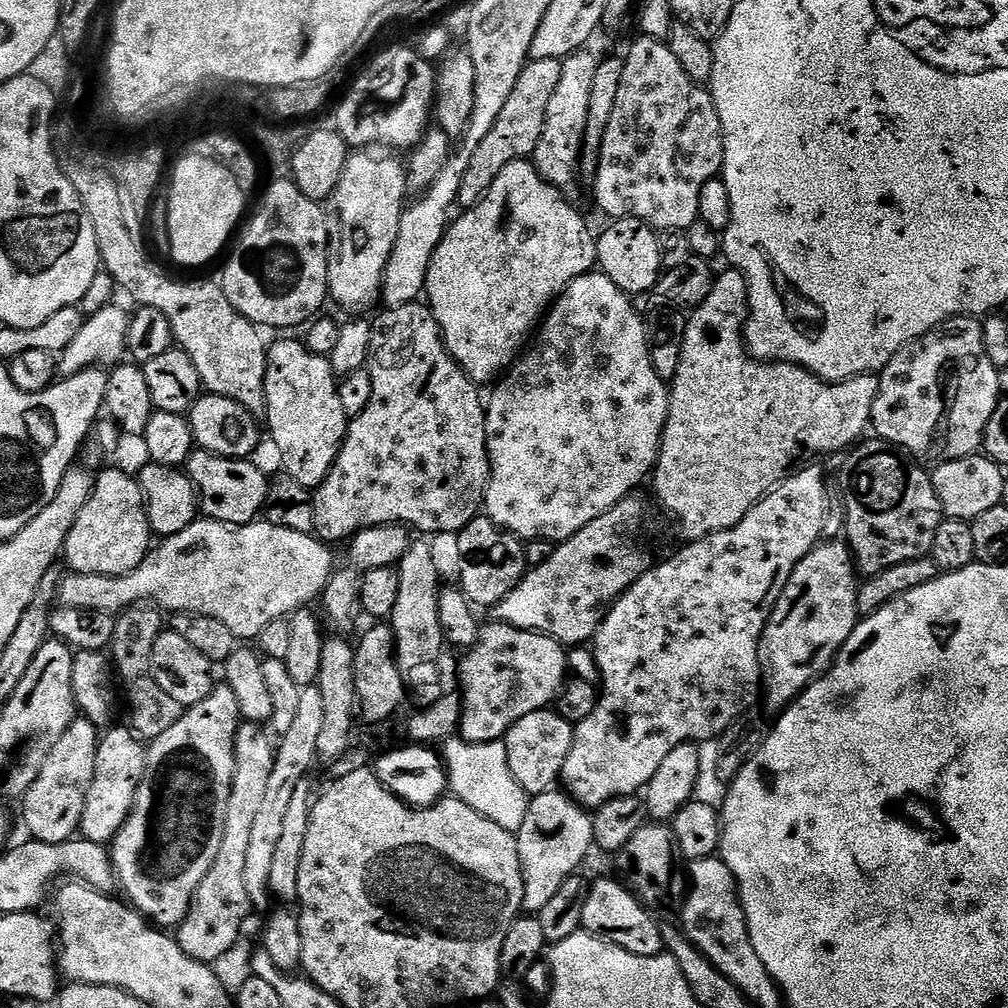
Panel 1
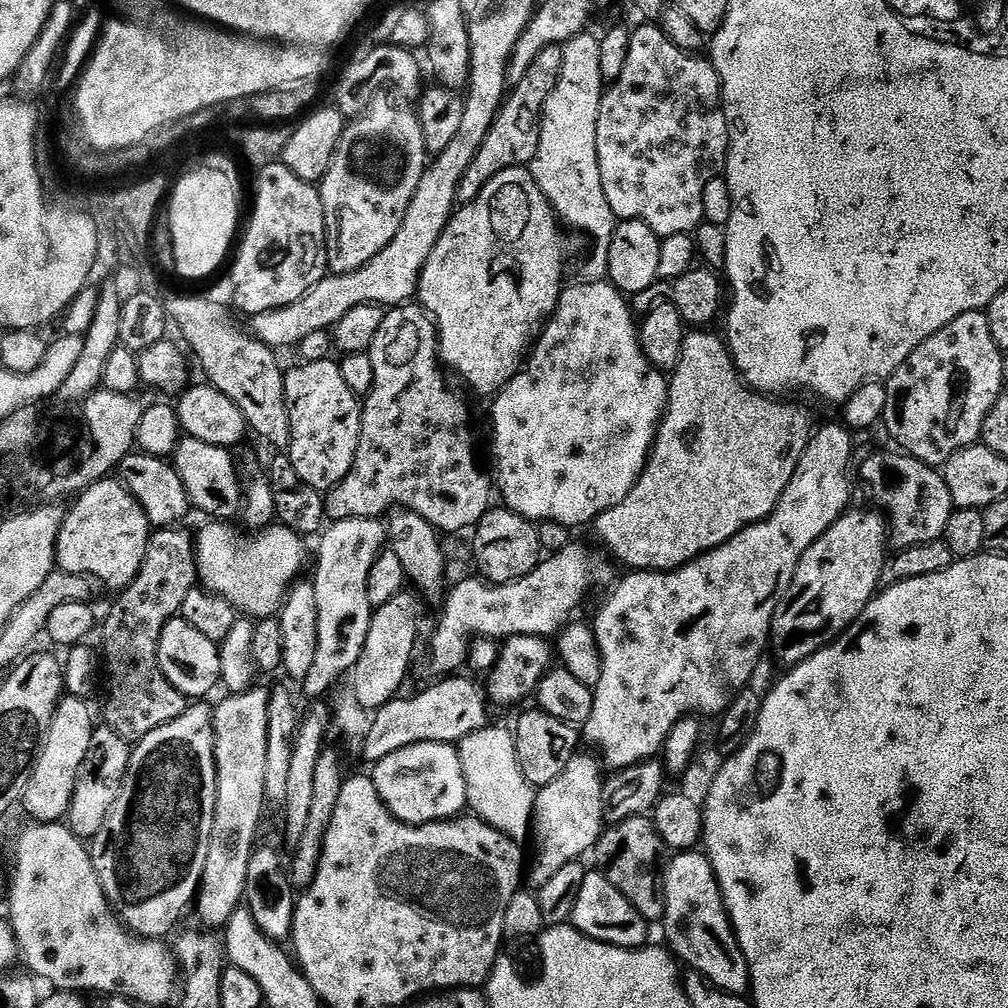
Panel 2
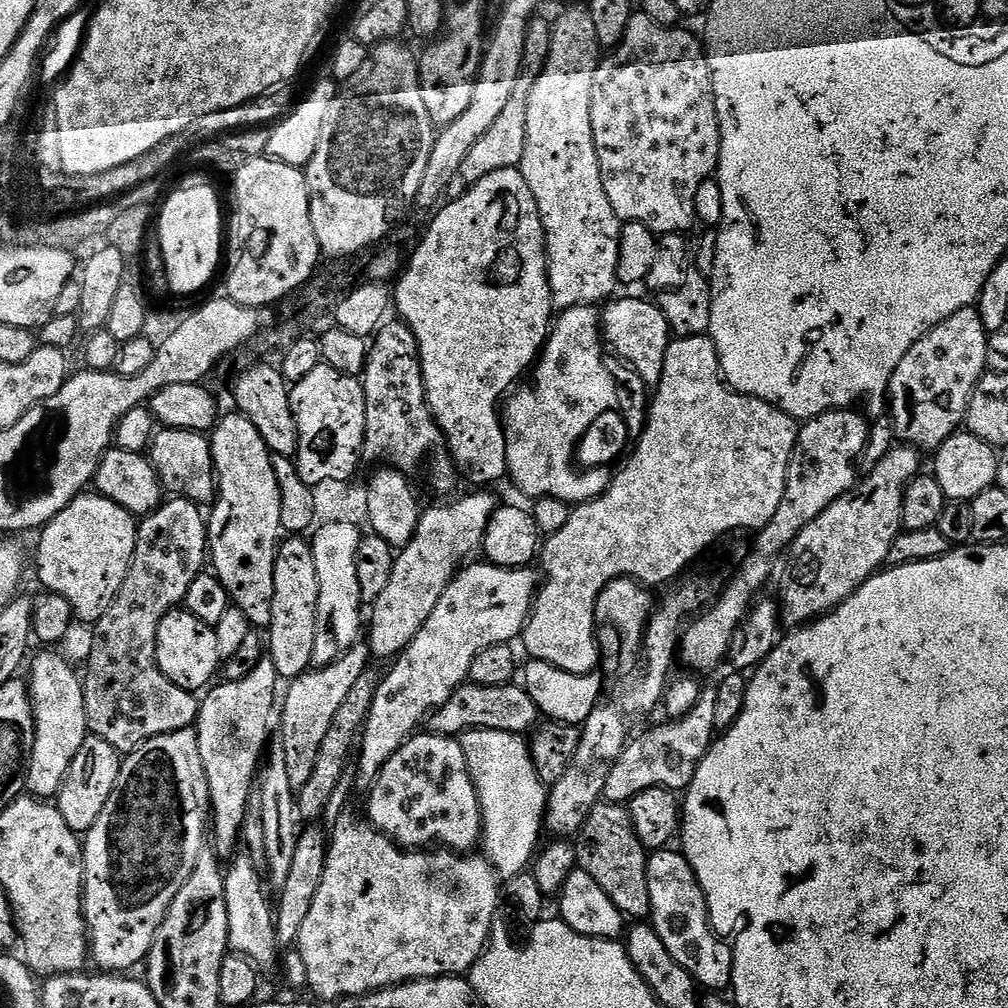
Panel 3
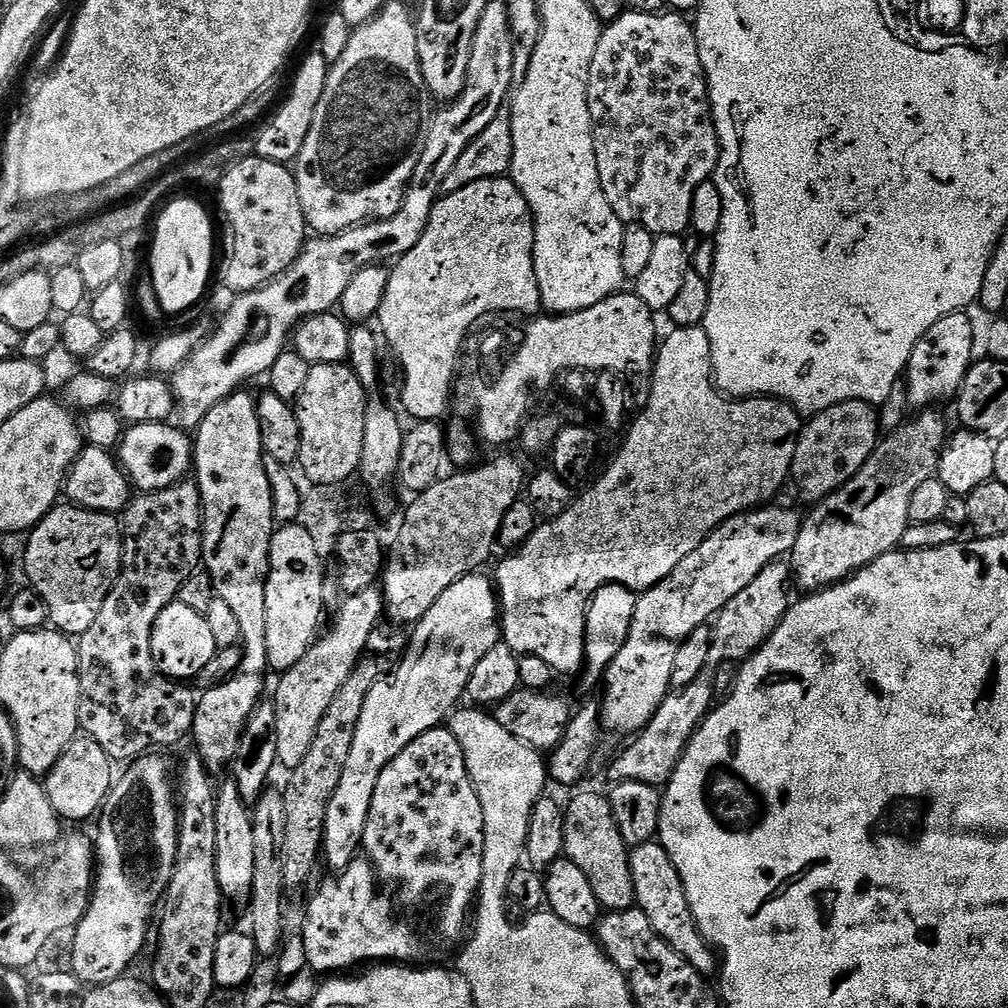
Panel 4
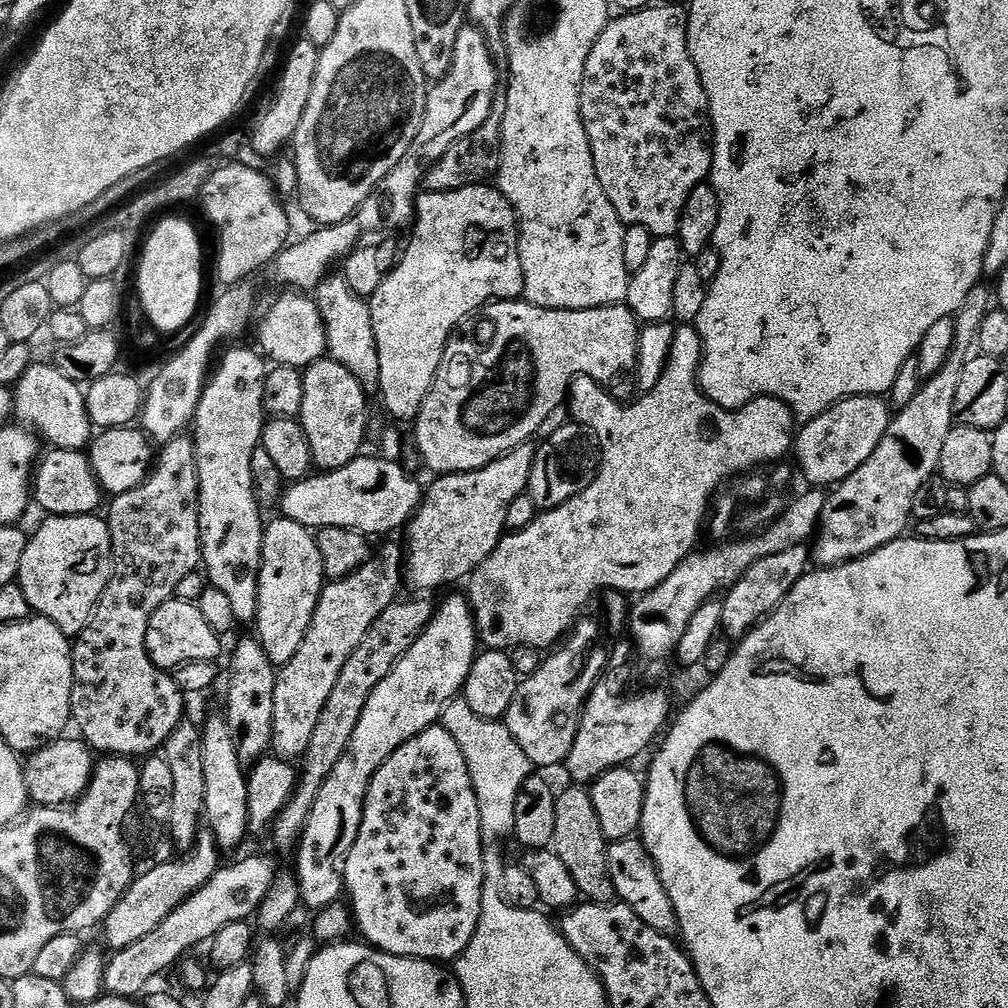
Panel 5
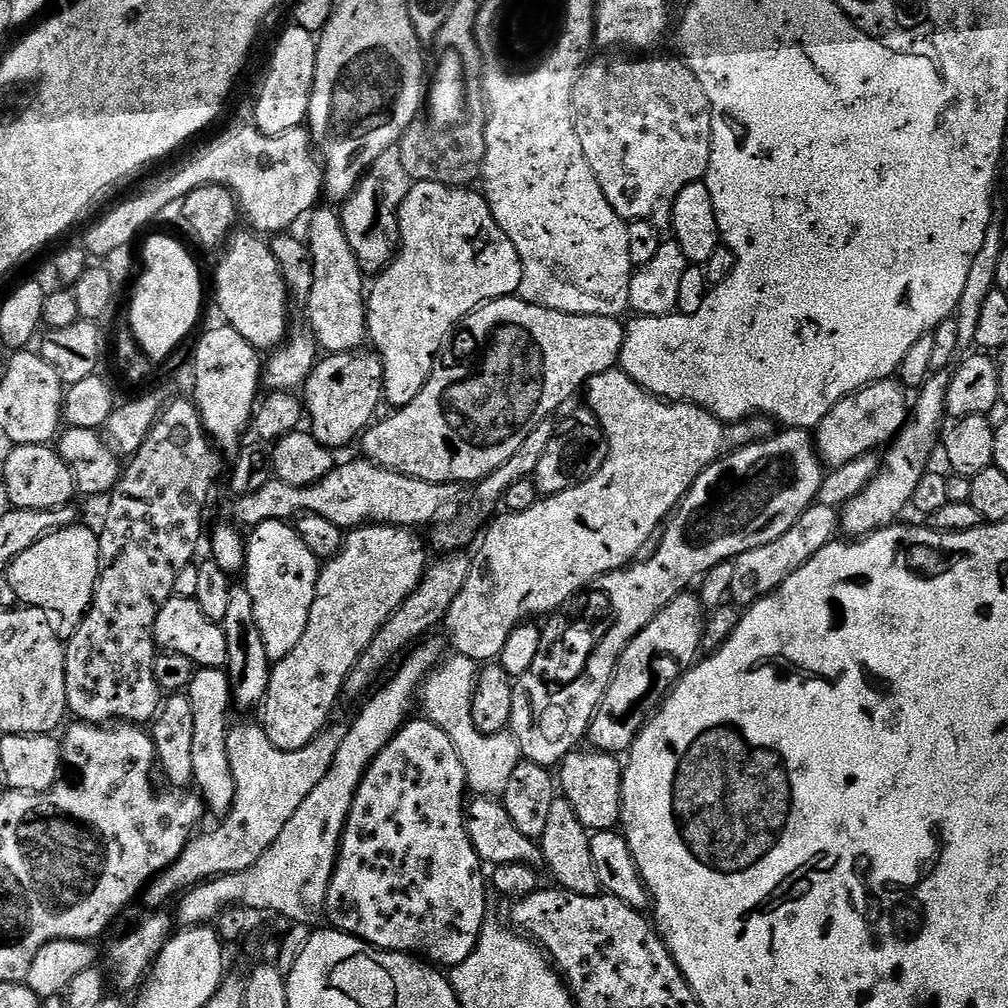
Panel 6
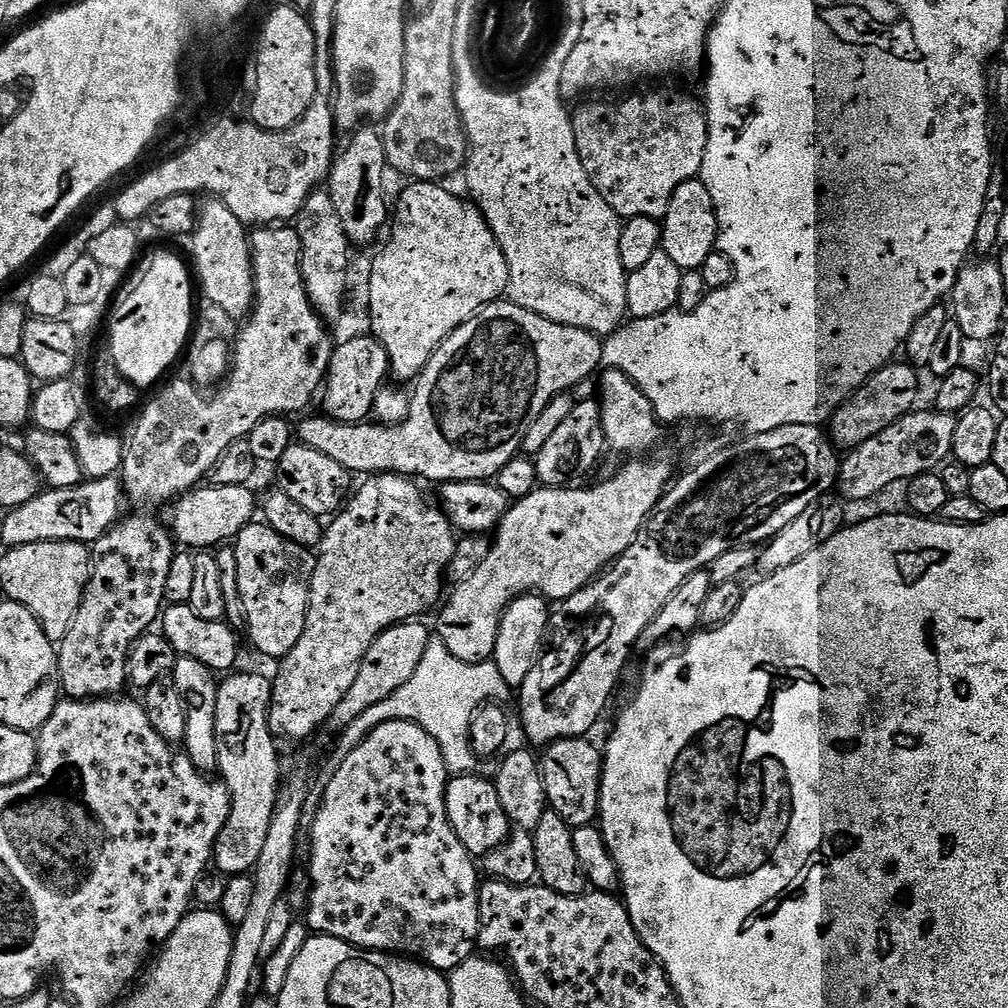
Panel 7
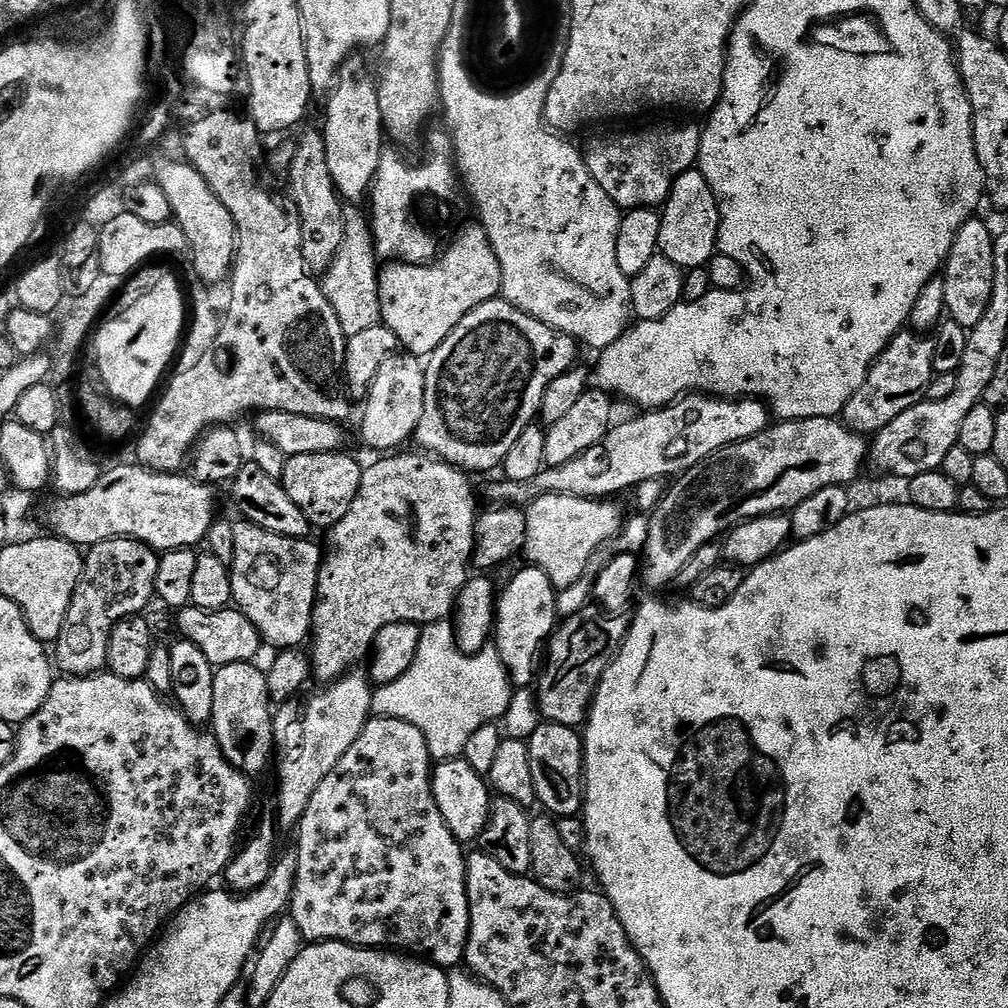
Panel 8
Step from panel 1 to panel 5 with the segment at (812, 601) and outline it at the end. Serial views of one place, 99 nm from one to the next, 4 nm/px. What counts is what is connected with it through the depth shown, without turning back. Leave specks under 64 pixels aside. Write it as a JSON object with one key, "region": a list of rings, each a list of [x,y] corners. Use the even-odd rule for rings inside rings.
{"region":[[[981,282],[966,294],[966,302],[954,317],[954,346],[946,358],[942,370],[927,377],[911,399],[910,404],[899,409],[888,424],[878,450],[850,474],[841,484],[831,489],[824,501],[824,509],[814,537],[814,560],[817,565],[834,568],[857,560],[905,535],[904,527],[913,519],[912,499],[922,487],[922,482],[937,475],[942,458],[942,445],[946,434],[954,427],[954,398],[958,394],[958,382],[966,362],[974,362],[980,355],[978,333],[982,318],[994,308],[994,292],[987,283]]]}

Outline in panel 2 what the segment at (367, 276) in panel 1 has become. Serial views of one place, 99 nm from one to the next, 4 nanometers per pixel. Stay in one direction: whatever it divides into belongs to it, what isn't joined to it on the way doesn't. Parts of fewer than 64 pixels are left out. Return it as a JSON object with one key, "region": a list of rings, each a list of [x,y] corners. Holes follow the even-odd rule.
{"region":[[[404,104],[371,108],[345,123],[334,158],[318,184],[329,237],[328,271],[334,276],[366,266],[374,254],[390,246],[426,167],[419,115]]]}

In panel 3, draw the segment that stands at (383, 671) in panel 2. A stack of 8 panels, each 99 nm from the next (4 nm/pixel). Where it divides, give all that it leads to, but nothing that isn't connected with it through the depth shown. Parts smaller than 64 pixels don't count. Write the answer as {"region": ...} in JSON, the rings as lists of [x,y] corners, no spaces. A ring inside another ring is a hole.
{"region":[[[472,490],[469,496],[461,500],[436,504],[433,508],[425,507],[421,511],[414,538],[410,538],[408,545],[395,553],[396,561],[389,584],[370,604],[372,625],[369,628],[367,625],[366,643],[373,657],[395,658],[406,646],[410,646],[418,630],[426,626],[426,618],[430,618],[434,606],[438,606],[438,598],[442,598],[446,586],[450,586],[452,579],[469,559],[467,556],[471,552],[481,551],[484,531],[498,507],[498,500],[488,492],[491,491]]]}

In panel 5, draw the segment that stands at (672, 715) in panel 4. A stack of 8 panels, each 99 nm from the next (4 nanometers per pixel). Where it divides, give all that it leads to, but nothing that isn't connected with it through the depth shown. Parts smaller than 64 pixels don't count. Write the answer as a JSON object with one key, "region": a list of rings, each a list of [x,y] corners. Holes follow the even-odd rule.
{"region":[[[807,547],[785,550],[783,554],[764,556],[758,562],[754,562],[754,566],[750,566],[750,570],[746,570],[742,578],[738,578],[736,585],[723,593],[724,605],[720,623],[723,635],[733,642],[743,640],[788,597],[790,590],[794,590],[794,586],[809,568],[810,552]]]}

